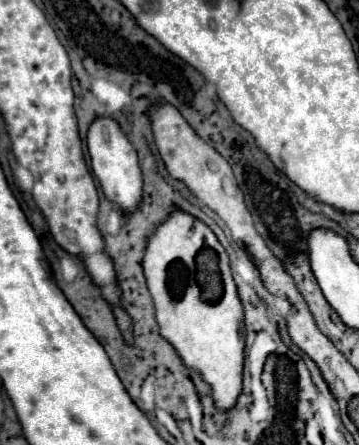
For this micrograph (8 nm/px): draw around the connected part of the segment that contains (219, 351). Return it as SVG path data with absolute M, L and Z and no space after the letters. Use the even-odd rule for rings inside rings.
M173 209L169 219L161 223L149 237L143 257L143 269L163 339L167 339L175 347L185 367L195 369L203 377L203 381L211 385L215 407L219 411L233 409L243 381L245 323L243 305L239 301L223 245L205 223L189 213ZM205 247L213 249L219 257L219 273L223 279L223 295L219 303L205 303L201 299L201 287L195 281L195 255Z

